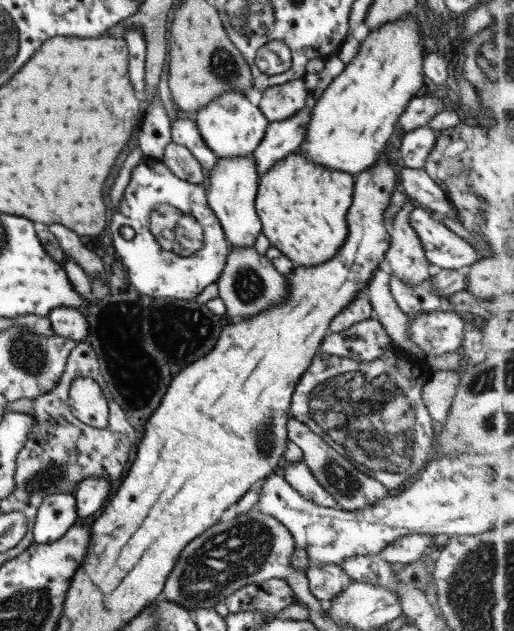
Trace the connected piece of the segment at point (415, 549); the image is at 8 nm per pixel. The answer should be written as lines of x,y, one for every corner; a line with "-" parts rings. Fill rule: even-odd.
408,534
400,536
387,547
382,548
379,557
388,564
400,562
400,564
406,565
417,560
430,546
434,546
432,540
433,535

